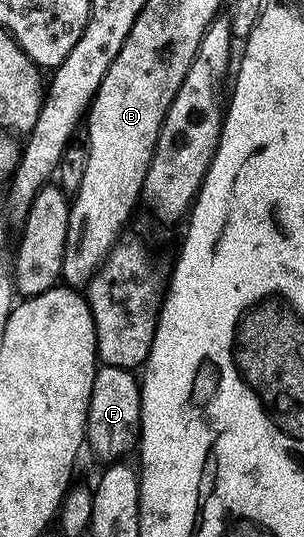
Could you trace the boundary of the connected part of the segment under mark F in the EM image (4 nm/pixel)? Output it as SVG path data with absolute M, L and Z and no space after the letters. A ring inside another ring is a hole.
M102 365L98 369L93 387L91 388L91 400L89 401L89 419L85 421L85 432L87 435L88 449L93 449L97 458L102 458L102 463L113 464L124 454L129 454L138 449L139 435L141 433L141 388L134 371L115 368L114 366Z

